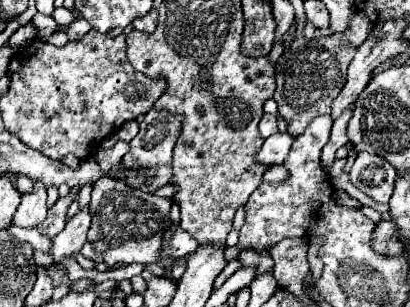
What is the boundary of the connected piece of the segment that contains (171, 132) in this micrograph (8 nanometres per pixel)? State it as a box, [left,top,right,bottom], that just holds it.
[123,110,183,168]

